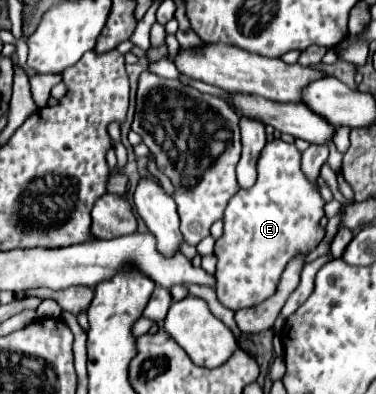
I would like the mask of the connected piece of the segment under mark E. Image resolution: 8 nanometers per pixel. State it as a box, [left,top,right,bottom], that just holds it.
[214,139,324,311]

